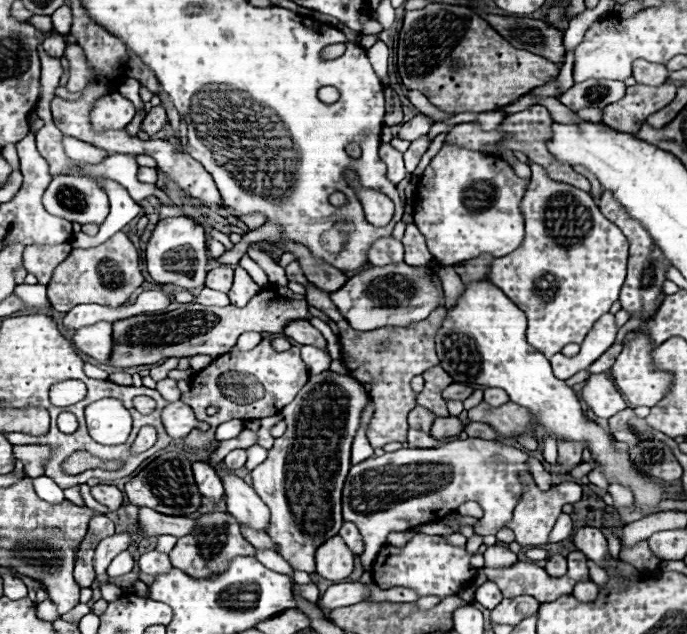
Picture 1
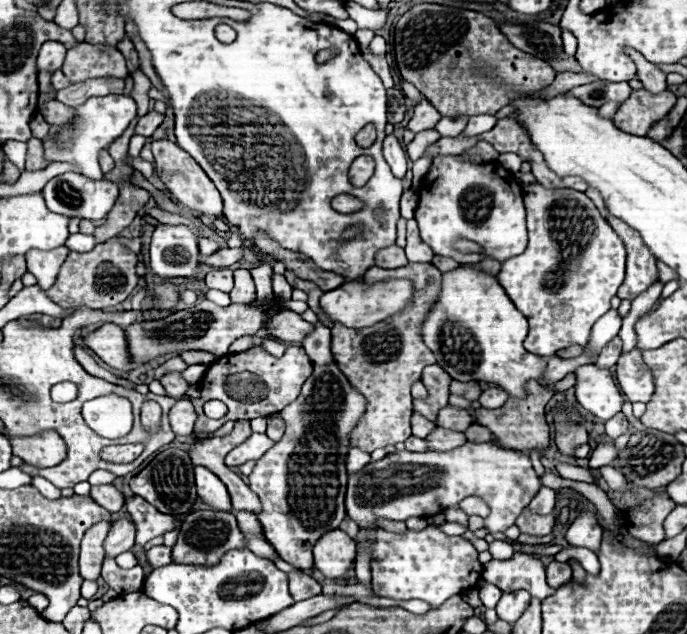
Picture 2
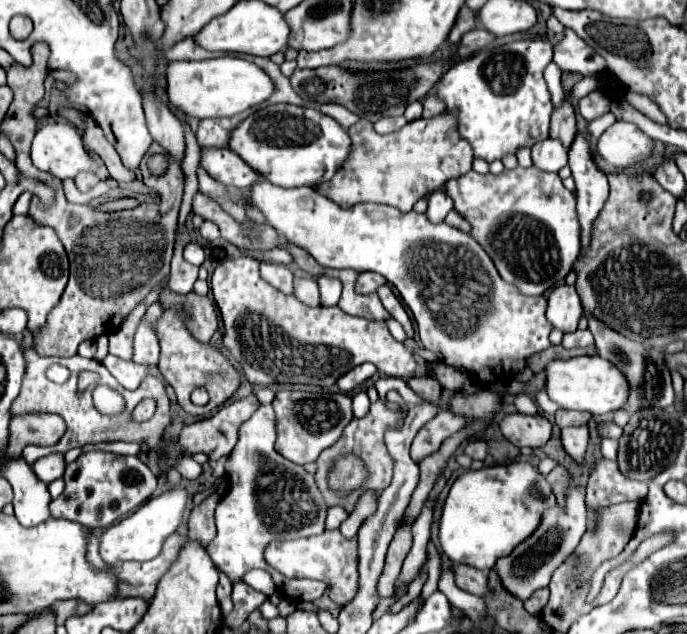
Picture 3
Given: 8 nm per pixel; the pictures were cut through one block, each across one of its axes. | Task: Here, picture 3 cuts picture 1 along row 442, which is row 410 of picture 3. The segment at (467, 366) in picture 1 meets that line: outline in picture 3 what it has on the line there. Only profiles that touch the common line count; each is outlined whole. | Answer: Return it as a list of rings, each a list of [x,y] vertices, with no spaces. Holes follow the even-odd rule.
[[[598,354],[594,356],[578,356],[578,358],[568,358],[568,360],[552,360],[546,366],[546,392],[548,396],[558,402],[560,408],[568,410],[584,410],[590,414],[608,414],[622,404],[626,406],[628,394],[630,394],[630,384],[626,376],[612,364],[610,360],[600,358]]]

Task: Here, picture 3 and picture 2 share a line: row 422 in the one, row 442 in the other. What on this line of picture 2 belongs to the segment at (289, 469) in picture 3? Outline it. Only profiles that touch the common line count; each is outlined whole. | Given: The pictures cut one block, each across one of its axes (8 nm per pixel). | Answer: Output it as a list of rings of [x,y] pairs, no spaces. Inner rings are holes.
[[[252,434],[242,446],[236,446],[226,454],[226,464],[228,466],[240,466],[248,460],[258,460],[266,450],[272,448],[272,440],[266,434]]]

